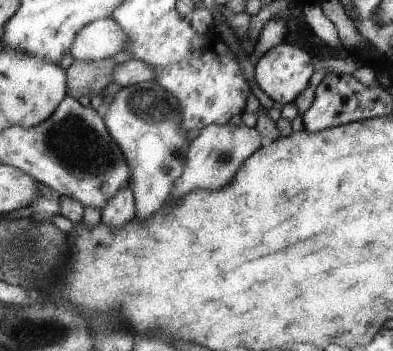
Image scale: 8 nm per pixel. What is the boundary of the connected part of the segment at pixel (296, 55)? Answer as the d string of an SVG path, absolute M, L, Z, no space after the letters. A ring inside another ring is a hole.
M286 40L266 51L255 64L255 80L260 89L274 101L286 105L292 103L310 83L314 73L314 60L305 49L300 49L296 43L286 43Z

